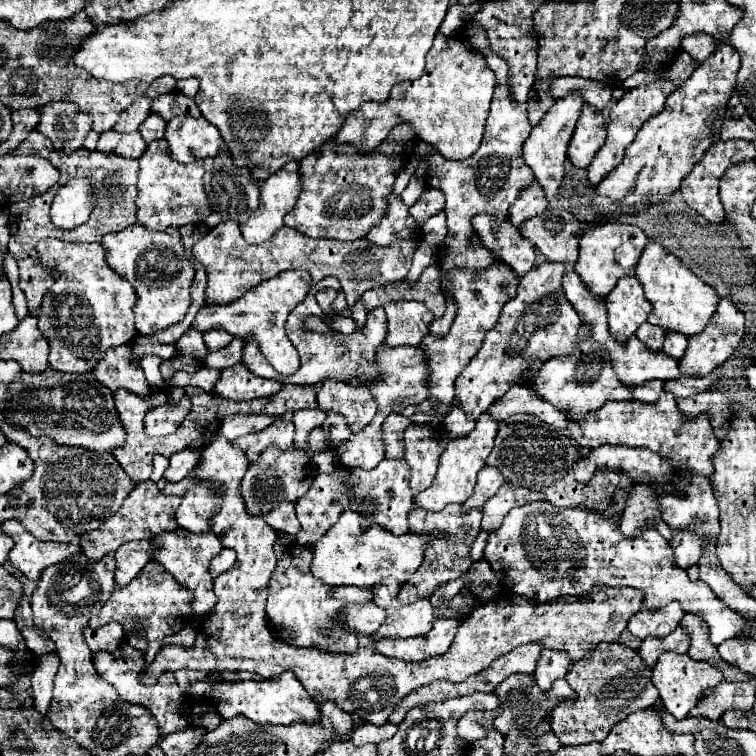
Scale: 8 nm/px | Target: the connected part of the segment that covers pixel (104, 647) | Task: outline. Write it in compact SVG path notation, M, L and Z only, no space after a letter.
M108 623L100 629L90 629L90 627L84 629L84 639L92 649L92 653L98 653L98 651L112 653L122 645L122 637L124 637L122 625L118 623Z

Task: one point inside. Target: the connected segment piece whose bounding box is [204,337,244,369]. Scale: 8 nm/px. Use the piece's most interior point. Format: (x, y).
(231, 354)

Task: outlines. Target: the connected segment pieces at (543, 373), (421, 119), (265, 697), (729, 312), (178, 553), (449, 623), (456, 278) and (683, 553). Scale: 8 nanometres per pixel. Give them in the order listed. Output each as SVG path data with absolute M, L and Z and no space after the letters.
M586 325L580 327L580 341L576 351L570 357L554 357L542 365L536 377L528 381L528 387L544 401L552 403L558 411L562 411L570 421L578 421L586 417L590 411L602 407L606 401L632 401L632 389L622 385L612 371L608 351L590 339L590 329Z
M436 33L434 45L426 55L424 75L416 81L402 81L402 83L394 85L390 97L384 103L380 103L380 105L366 103L360 109L356 109L354 113L350 113L346 117L342 129L332 139L338 141L338 145L358 145L358 149L366 149L366 153L370 153L370 149L376 149L384 141L384 137L390 133L390 129L394 125L406 121L414 127L419 141L432 143L438 149L438 153L442 153L446 159L466 159L466 157L474 155L476 149L480 147L494 89L496 89L496 77L490 71L490 67L486 65L482 55L470 53L462 45L462 41L452 35L446 37L442 33Z
M240 671L226 673L228 679L236 679L234 685L226 685L214 691L214 709L222 715L222 719L232 719L236 715L244 715L254 723L272 723L272 725L290 725L298 721L320 721L320 707L306 693L304 685L294 677L294 673L286 671L278 677L264 679L256 673Z
M730 297L720 299L718 309L716 309L714 317L710 319L710 323L706 325L706 329L702 333L698 333L698 335L688 337L686 353L680 359L680 369L686 375L690 375L690 377L708 375L712 369L716 369L718 365L722 365L736 351L742 335L744 335L744 313L738 309L736 303L732 303Z
M174 529L170 533L162 533L162 537L152 537L150 539L152 551L154 551L154 561L158 561L176 581L190 591L192 597L192 619L200 621L206 611L210 611L216 605L216 595L212 591L212 577L210 577L210 559L220 553L222 543L214 533L190 533L188 529Z
M436 617L434 627L428 635L422 637L408 637L408 639L392 639L384 637L376 643L376 651L386 657L396 657L402 661L422 661L434 655L442 655L448 651L456 631L458 631L458 619L444 619Z
M504 263L490 265L490 269L480 271L480 273L452 271L450 275L442 275L442 291L450 289L452 297L458 303L458 317L454 319L450 333L444 339L424 337L422 345L418 345L426 353L424 363L428 369L428 399L438 403L436 409L432 411L434 427L440 425L444 421L448 409L452 409L454 379L462 373L462 369L468 365L468 361L480 349L480 345L484 341L484 333L496 325L504 303L516 295L518 283L520 283L520 277Z
M672 529L668 545L676 557L676 565L682 569L696 565L704 553L704 537L694 533L694 529Z

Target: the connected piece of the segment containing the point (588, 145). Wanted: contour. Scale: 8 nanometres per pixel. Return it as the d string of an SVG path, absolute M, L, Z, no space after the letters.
M584 103L578 117L578 125L568 145L568 157L576 167L588 167L596 151L604 145L606 127L602 111L594 105Z

